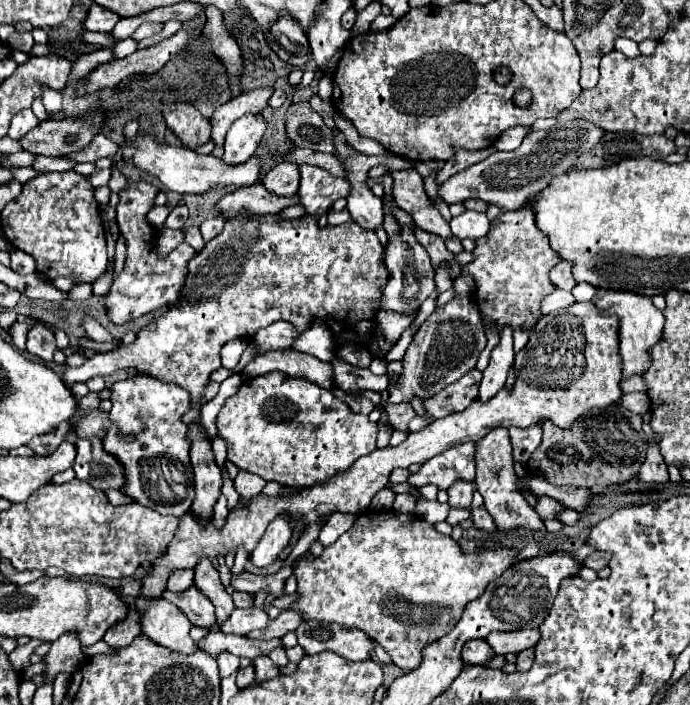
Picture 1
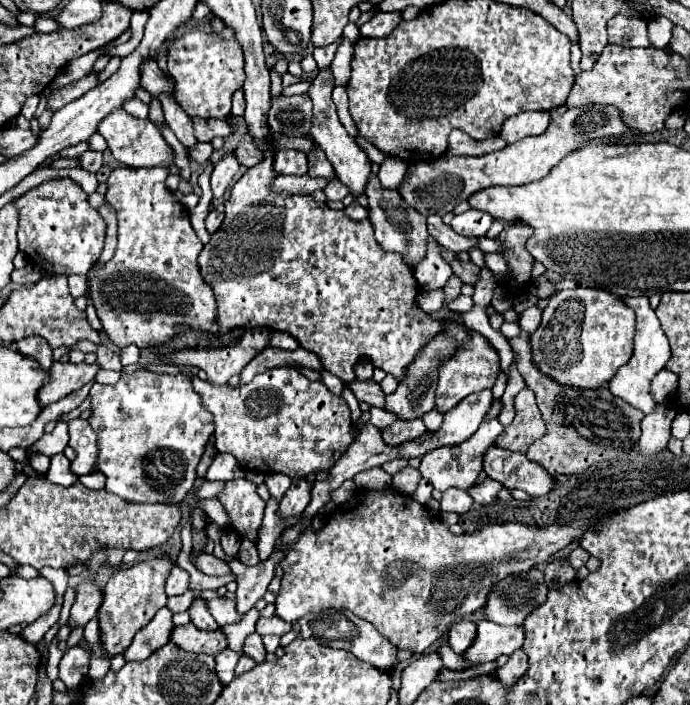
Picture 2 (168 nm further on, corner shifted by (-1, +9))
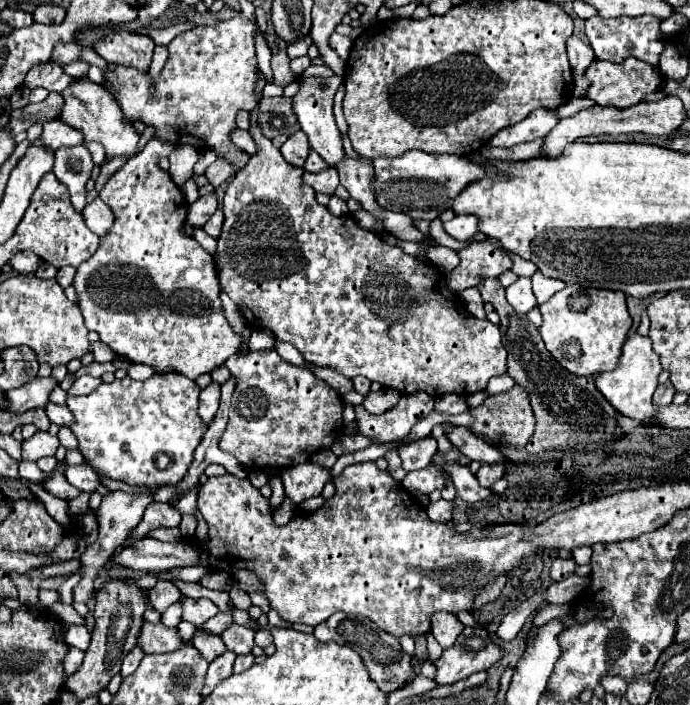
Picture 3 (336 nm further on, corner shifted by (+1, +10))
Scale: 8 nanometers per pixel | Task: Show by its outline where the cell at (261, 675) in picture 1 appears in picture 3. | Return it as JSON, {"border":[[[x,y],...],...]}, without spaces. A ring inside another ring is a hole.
{"border":[[[231,624],[229,628],[223,630],[221,640],[225,642],[227,650],[231,650],[231,652],[235,652],[235,654],[249,654],[251,648],[255,646],[253,636],[255,636],[255,630],[253,630],[253,628]]]}

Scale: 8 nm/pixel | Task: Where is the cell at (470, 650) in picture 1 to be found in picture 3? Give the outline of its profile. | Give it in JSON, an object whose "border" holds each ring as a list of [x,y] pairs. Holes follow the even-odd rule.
{"border":[[[435,612],[431,618],[431,634],[435,636],[435,640],[443,646],[449,648],[453,646],[453,642],[457,640],[457,636],[461,634],[463,624],[455,618],[455,614],[445,614],[445,612]]]}

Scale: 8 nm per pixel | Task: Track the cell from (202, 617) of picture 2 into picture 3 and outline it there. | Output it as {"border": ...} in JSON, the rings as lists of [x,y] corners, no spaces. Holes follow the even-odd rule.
{"border":[[[195,632],[191,644],[201,652],[201,656],[203,656],[207,662],[213,662],[217,656],[221,656],[221,654],[227,650],[225,644],[221,642],[221,636],[215,636],[215,634]]]}

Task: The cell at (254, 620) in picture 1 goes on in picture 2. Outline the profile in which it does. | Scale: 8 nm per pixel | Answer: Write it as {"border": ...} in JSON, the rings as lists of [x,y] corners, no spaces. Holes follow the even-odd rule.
{"border":[[[215,597],[215,599],[207,599],[207,607],[211,607],[211,615],[215,617],[215,621],[219,623],[219,627],[223,625],[231,625],[241,621],[241,613],[235,607],[233,599],[227,597]]]}

